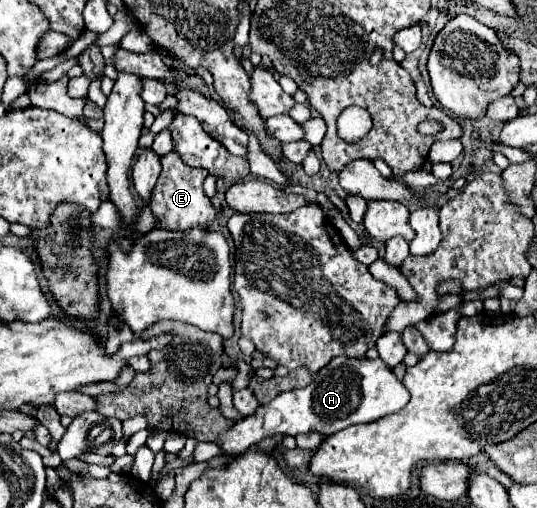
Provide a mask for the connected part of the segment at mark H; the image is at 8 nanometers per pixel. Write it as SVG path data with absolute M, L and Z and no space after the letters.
M336 356L316 374L316 378L308 386L278 394L272 402L258 406L258 410L252 416L238 420L230 430L222 432L216 444L220 446L222 456L232 458L248 450L250 446L258 444L262 438L274 434L296 436L296 434L320 432L330 436L352 424L374 422L378 418L394 414L402 410L408 400L410 394L406 386L402 384L400 378L396 378L392 368L386 366L382 358L370 360L370 358Z

